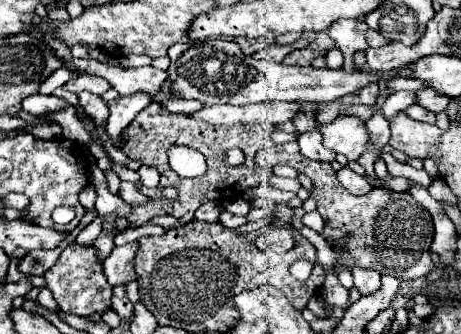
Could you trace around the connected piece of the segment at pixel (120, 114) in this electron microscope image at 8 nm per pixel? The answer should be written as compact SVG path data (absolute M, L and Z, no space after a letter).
M130 94L130 96L118 96L116 100L110 100L110 118L106 122L106 130L114 142L114 146L120 148L120 132L136 118L136 114L146 108L152 102L148 94Z

